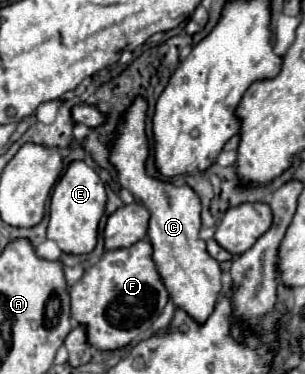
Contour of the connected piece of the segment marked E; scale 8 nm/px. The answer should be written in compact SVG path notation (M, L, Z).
M73 162L67 172L57 182L51 194L51 210L49 210L49 226L47 238L57 242L57 246L65 254L89 254L97 246L99 222L105 214L107 192L99 178L99 174L85 162Z

